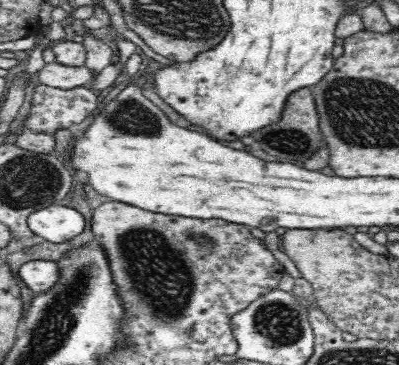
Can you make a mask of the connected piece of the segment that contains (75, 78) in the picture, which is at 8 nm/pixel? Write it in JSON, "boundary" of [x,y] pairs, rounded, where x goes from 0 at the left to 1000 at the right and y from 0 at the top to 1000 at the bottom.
{"boundary":[[[115,173],[95,195],[95,216],[105,233],[140,238],[140,244],[190,244],[216,238],[236,222],[236,200],[206,178],[206,184],[170,184],[155,173]]]}

